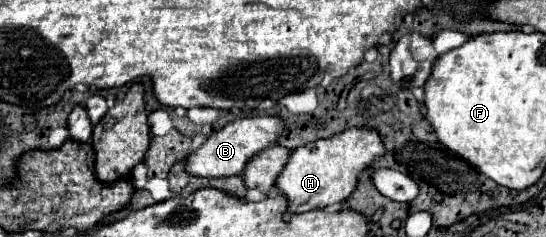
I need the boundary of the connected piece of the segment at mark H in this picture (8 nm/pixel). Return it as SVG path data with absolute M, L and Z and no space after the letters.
M346 129L332 139L318 139L312 141L312 145L302 145L294 149L274 183L274 189L282 193L288 203L284 219L290 219L296 213L322 209L348 199L358 185L358 173L382 153L384 145L380 143L380 135L372 129Z

